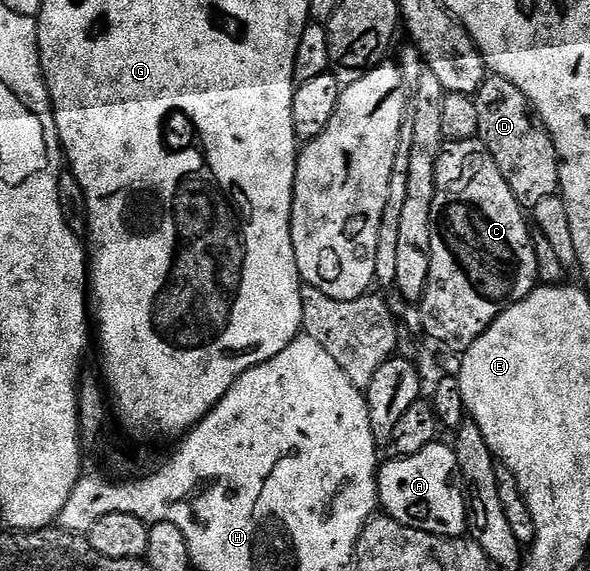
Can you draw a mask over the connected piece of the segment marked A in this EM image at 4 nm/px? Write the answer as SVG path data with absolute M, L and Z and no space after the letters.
M435 440L412 456L387 461L387 466L383 465L376 474L381 513L422 536L442 536L446 534L445 530L452 529L454 513L458 510L458 490L454 487L455 451L451 450L442 440Z

